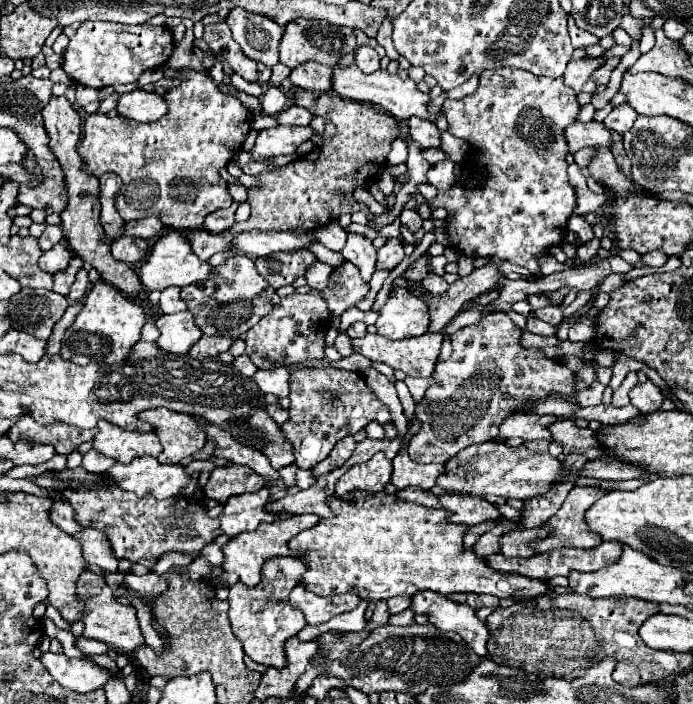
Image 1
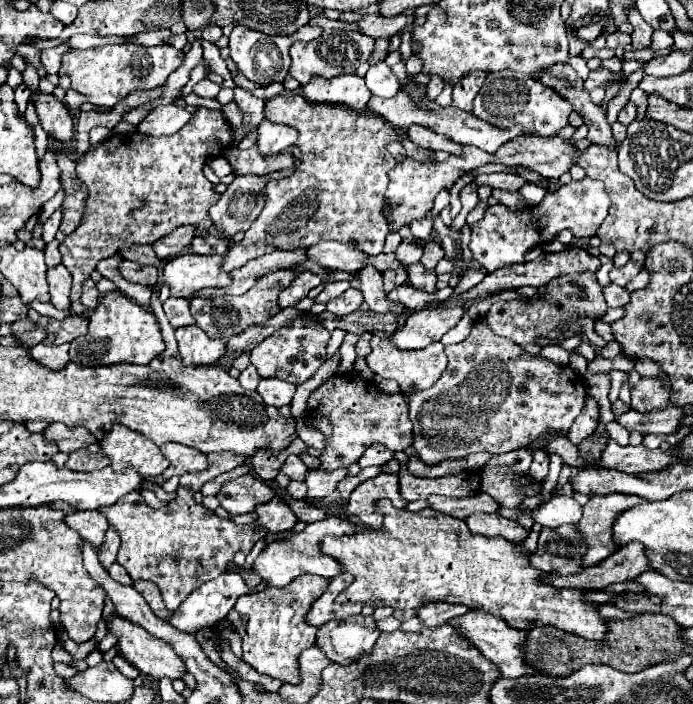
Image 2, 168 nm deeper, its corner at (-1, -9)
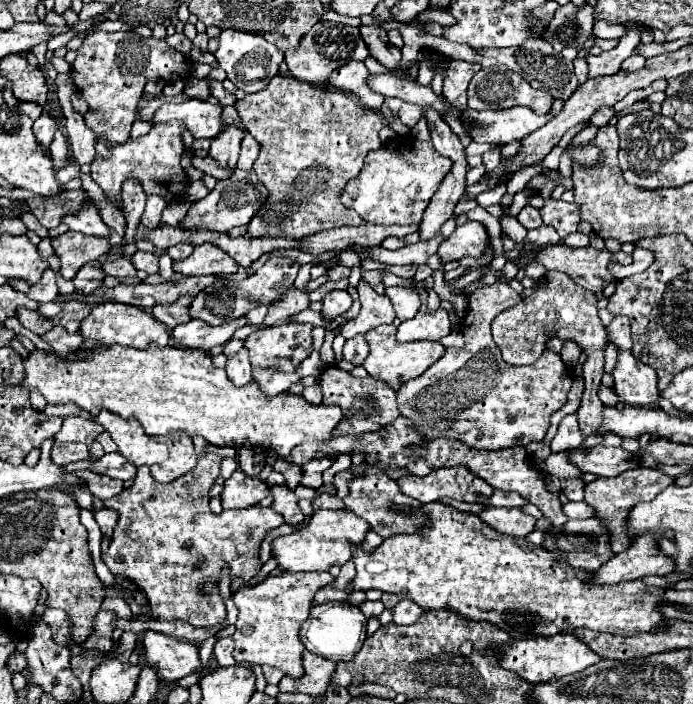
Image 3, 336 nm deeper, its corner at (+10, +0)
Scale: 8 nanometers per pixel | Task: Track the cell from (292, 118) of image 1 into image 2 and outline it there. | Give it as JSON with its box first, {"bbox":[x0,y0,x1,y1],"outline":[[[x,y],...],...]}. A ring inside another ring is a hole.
{"bbox":[257,120,299,154],"outline":[[[263,120],[263,124],[259,124],[257,130],[259,130],[257,148],[261,154],[277,154],[295,144],[295,140],[299,138],[299,132],[295,132],[295,128],[285,124],[275,124],[269,120]]]}

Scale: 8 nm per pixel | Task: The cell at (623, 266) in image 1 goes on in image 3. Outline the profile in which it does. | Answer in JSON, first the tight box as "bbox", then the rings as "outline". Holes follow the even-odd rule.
{"bbox":[612,247,654,279],"outline":[[[640,247],[634,249],[632,257],[634,257],[634,263],[632,263],[632,265],[626,265],[626,267],[618,267],[618,265],[614,265],[614,267],[612,267],[612,271],[616,273],[618,279],[624,279],[624,277],[628,277],[628,275],[636,275],[636,273],[644,271],[648,265],[652,265],[652,259],[654,259],[652,251],[648,251],[648,249],[640,249]]]}

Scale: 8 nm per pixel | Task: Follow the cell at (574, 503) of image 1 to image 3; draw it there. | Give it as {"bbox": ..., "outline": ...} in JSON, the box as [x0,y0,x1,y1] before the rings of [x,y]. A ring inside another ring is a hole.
{"bbox":[584,467,676,553],"outline":[[[642,467],[642,469],[634,469],[634,471],[626,471],[624,475],[618,475],[618,477],[598,477],[594,479],[592,483],[586,483],[586,495],[584,495],[584,501],[588,505],[592,505],[596,509],[596,517],[606,525],[606,527],[616,527],[618,525],[618,539],[614,539],[610,545],[612,545],[612,551],[614,553],[620,553],[624,551],[624,539],[622,535],[628,535],[628,511],[636,505],[636,503],[642,503],[642,501],[652,501],[660,491],[664,491],[668,485],[672,485],[676,481],[676,477],[670,477],[670,475],[664,475],[662,471],[656,471],[654,467]]]}

